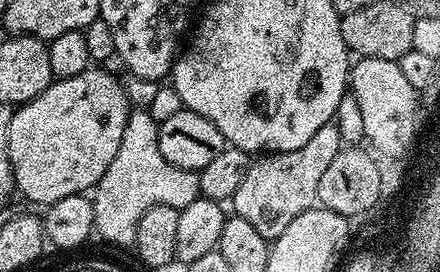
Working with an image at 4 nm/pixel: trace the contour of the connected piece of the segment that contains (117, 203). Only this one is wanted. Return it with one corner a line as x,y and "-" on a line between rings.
128,78
125,83
125,90
130,106
134,108
128,112
125,130
121,137
120,148
113,157
112,164
105,171
105,176
96,184
92,196
94,205
94,225
96,236
98,235
105,241
119,247
132,248
136,241
137,221
144,215
146,209
152,208
153,205
169,205
171,208
181,209
191,204
197,198
200,198
200,179
198,172
183,170
180,167
172,165
166,161
161,154
159,141
159,126
150,110
153,105
153,97
157,93
159,83
154,83
148,79

